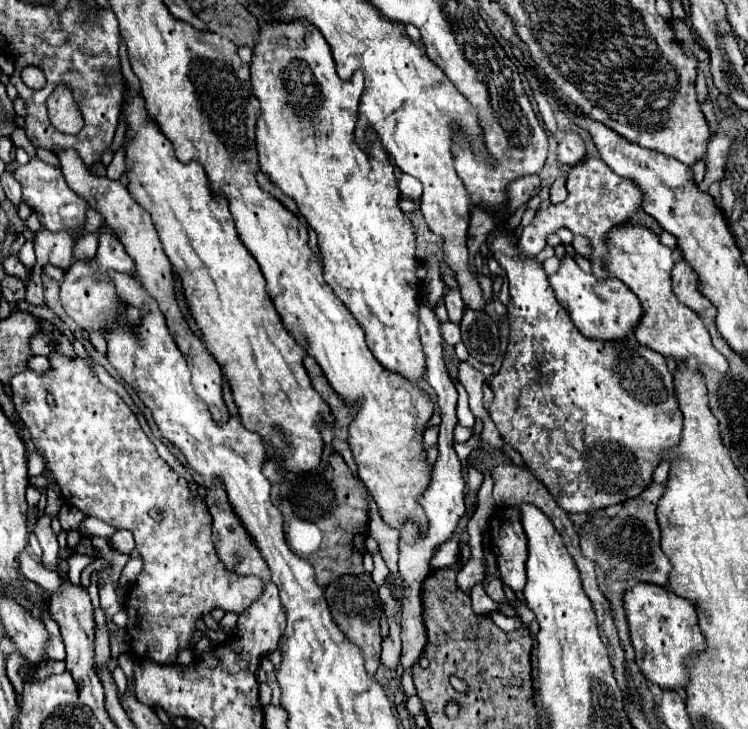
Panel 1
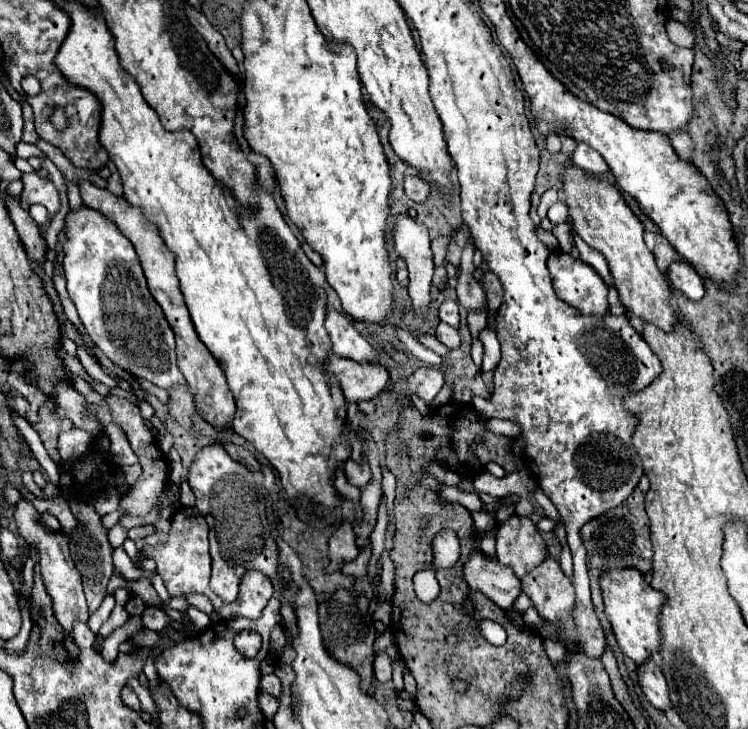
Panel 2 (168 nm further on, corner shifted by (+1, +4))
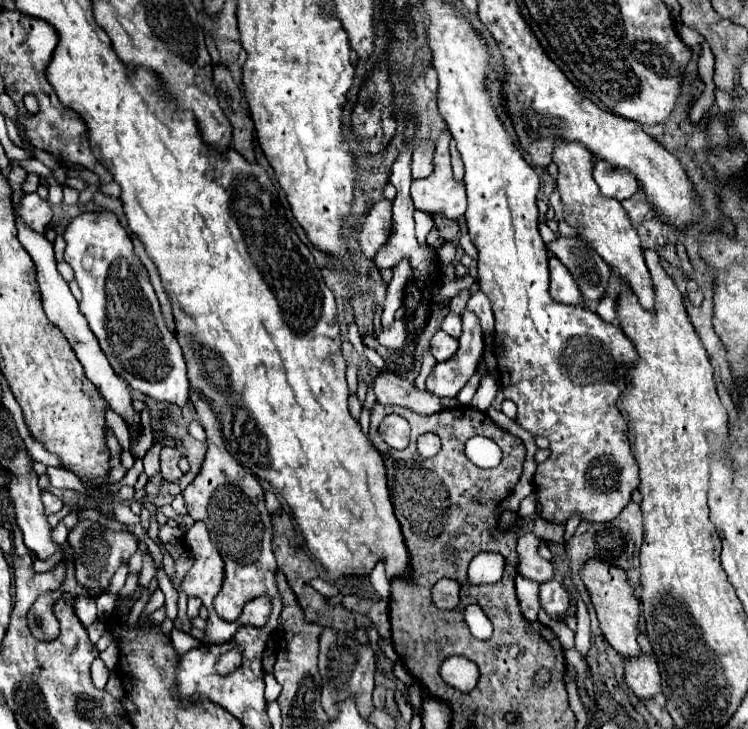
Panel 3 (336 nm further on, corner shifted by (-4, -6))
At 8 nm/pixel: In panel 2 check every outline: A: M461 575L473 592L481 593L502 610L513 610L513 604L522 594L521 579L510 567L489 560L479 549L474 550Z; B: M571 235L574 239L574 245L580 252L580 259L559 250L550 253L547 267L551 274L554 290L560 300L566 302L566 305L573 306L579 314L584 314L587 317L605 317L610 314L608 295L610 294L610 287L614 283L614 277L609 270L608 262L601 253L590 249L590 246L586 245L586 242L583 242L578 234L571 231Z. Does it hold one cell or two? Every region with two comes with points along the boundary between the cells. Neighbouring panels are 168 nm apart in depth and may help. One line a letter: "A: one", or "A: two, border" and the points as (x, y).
A: one
B: two, border (580, 259), (588, 263), (609, 287)

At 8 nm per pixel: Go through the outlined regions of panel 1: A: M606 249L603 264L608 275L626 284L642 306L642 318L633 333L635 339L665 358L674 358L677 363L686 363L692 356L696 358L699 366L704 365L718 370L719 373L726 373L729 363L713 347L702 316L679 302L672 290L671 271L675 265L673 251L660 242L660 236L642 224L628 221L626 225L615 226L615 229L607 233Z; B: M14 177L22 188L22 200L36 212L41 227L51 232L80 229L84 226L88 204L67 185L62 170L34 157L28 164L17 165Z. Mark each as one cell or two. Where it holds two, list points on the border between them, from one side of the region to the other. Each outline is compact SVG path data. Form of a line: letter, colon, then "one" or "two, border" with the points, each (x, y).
A: one
B: one

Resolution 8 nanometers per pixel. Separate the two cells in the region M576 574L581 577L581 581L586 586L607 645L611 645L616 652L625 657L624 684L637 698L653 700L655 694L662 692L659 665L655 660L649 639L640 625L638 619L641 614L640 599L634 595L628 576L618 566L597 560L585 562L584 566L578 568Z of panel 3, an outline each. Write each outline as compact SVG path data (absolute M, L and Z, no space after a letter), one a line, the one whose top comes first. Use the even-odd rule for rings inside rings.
M589 560L584 566L578 568L576 574L581 577L581 581L586 586L593 610L597 614L599 628L607 645L611 645L616 652L626 658L637 657L640 653L637 637L639 631L642 630L638 619L641 614L640 599L634 595L626 573L614 564Z
M643 629L638 633L637 643L640 647L637 657L625 657L624 684L637 698L653 700L655 694L662 692L659 665Z

